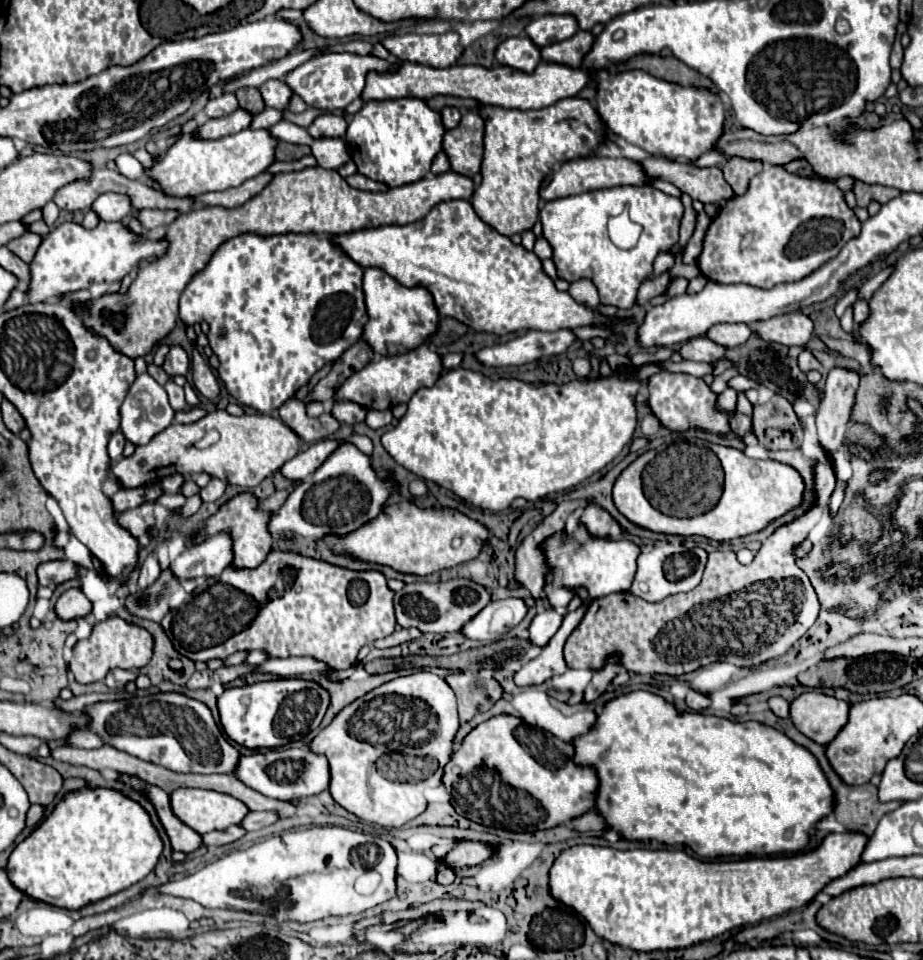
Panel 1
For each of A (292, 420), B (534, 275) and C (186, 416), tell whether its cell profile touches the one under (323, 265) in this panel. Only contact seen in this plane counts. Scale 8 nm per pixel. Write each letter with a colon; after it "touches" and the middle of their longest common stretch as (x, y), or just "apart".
A: touches (284, 402)
B: touches (346, 253)
C: apart

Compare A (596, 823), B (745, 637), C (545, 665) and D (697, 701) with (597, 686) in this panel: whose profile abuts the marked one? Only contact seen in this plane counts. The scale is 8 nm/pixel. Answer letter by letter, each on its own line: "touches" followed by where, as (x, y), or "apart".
A: apart
B: touches (609, 658)
C: apart
D: apart

